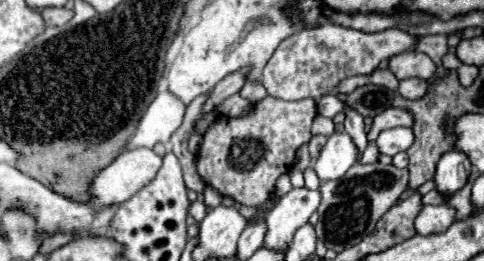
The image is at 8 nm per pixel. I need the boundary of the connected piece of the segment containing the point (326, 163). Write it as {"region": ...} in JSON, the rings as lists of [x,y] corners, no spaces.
{"region":[[[332,133],[328,143],[320,151],[320,157],[312,161],[322,181],[340,179],[358,161],[358,147],[348,133]]]}

